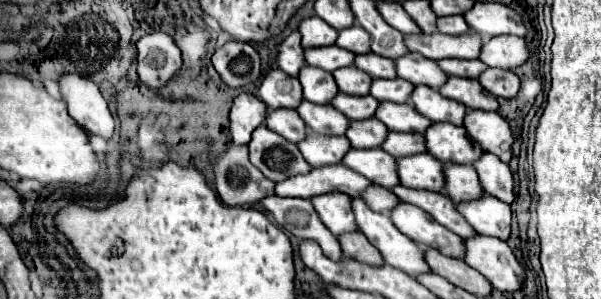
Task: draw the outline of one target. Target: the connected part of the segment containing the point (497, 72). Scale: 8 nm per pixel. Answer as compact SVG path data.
M487 68L479 78L481 86L501 98L513 98L519 92L519 78L511 70L501 70L501 68Z

